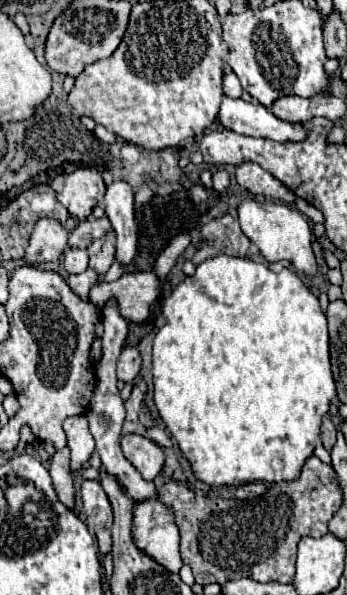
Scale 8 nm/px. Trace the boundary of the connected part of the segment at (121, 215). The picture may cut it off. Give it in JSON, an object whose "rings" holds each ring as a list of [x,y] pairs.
{"rings":[[[116,181],[104,195],[106,217],[116,233],[116,261],[126,267],[136,255],[136,221],[134,221],[134,193],[126,181]]]}

